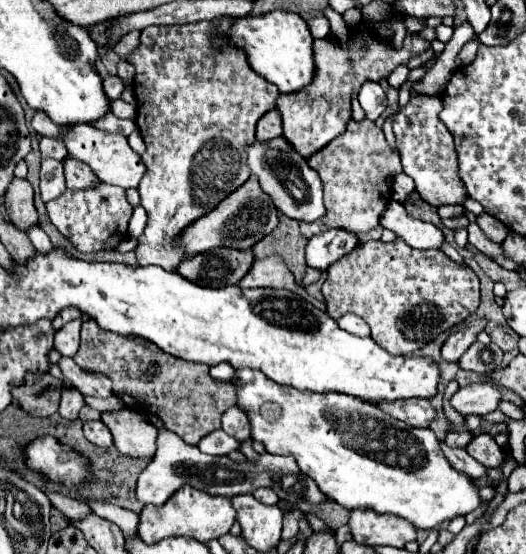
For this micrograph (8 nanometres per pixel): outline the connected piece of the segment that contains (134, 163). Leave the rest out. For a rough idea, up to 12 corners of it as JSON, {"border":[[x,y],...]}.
{"border":[[43,112],[31,126],[59,138],[97,178],[137,188],[145,166],[123,134],[59,126]]}

